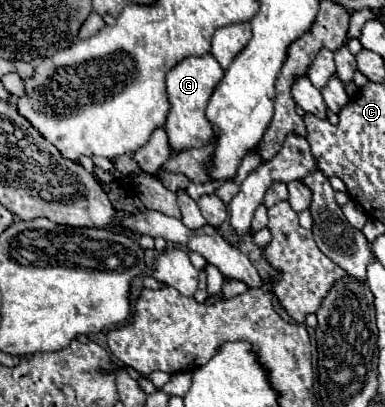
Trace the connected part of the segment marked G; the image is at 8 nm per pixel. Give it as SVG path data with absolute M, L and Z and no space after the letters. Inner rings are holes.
M208 53L202 57L186 57L184 61L180 61L174 69L168 71L166 75L166 91L168 91L168 101L170 101L170 111L164 123L170 147L174 153L184 151L184 149L194 149L194 147L202 147L208 145L214 137L212 125L204 115L206 103L214 91L214 87L218 85L218 81L224 77L224 71L220 67L220 63Z

